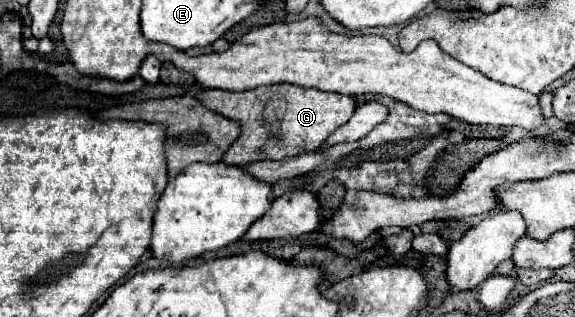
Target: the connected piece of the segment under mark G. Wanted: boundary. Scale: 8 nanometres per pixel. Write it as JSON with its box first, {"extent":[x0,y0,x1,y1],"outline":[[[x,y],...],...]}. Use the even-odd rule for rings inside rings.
{"extent":[194,83,356,167],"outline":[[[288,83],[258,87],[242,93],[208,89],[194,97],[206,109],[216,111],[222,117],[240,123],[240,137],[230,145],[228,153],[222,157],[226,165],[238,165],[238,167],[262,159],[286,159],[286,157],[296,157],[298,153],[312,153],[320,149],[328,139],[328,135],[332,135],[340,125],[344,125],[356,109],[356,101],[350,95],[324,93],[318,89],[306,89]],[[278,107],[284,107],[280,129],[278,129]]]}

